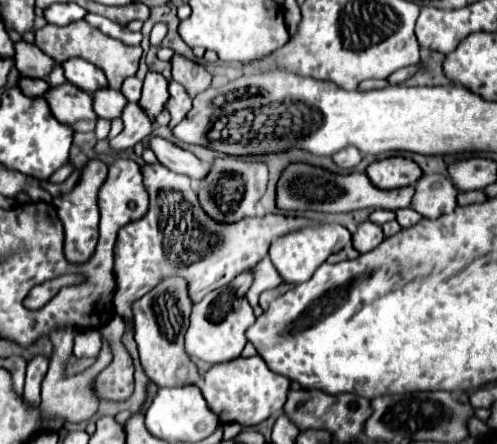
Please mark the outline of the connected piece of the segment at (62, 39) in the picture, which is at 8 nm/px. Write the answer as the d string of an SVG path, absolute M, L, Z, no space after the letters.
M84 19L80 21L74 21L70 25L64 25L64 27L58 27L58 25L46 25L42 29L38 29L38 47L50 55L52 59L56 59L58 63L64 63L68 61L70 57L80 57L80 59L86 59L88 63L100 67L106 77L108 77L108 83L112 89L120 89L122 81L126 77L132 77L136 75L138 71L138 61L142 57L142 47L130 47L130 45L124 45L122 41L118 39L112 39L108 35L104 35L102 31L90 27Z

